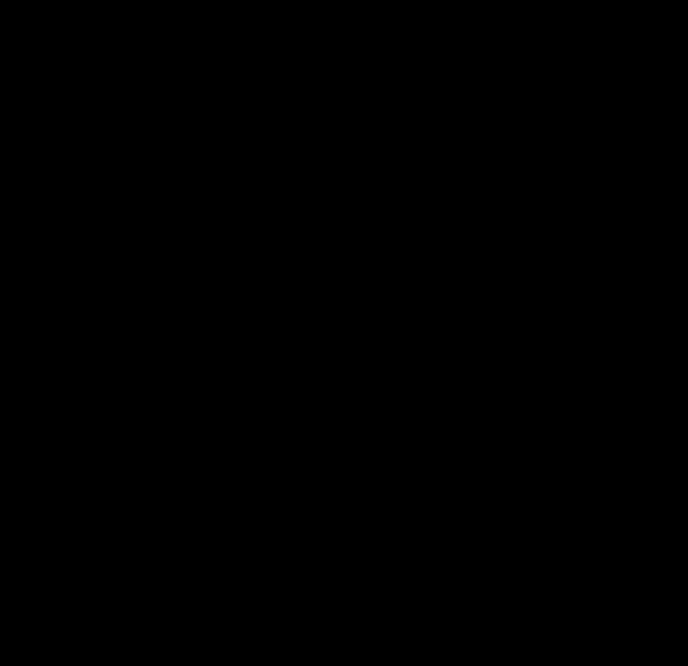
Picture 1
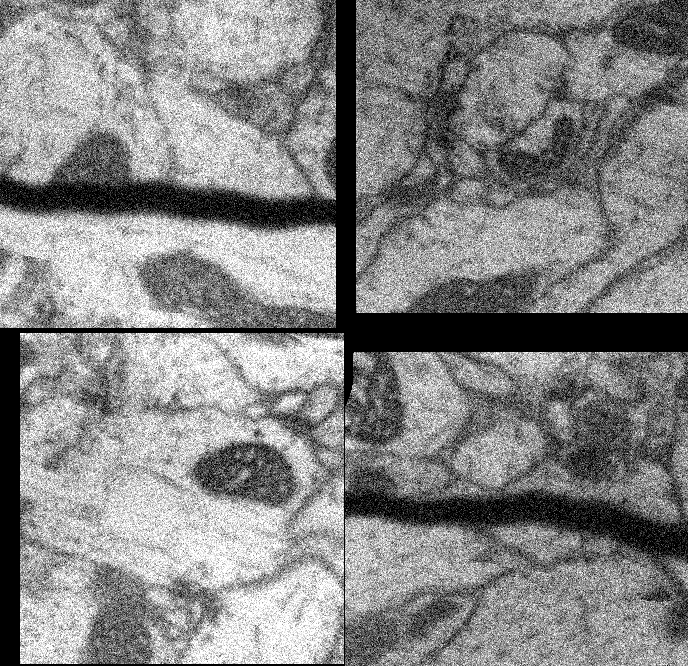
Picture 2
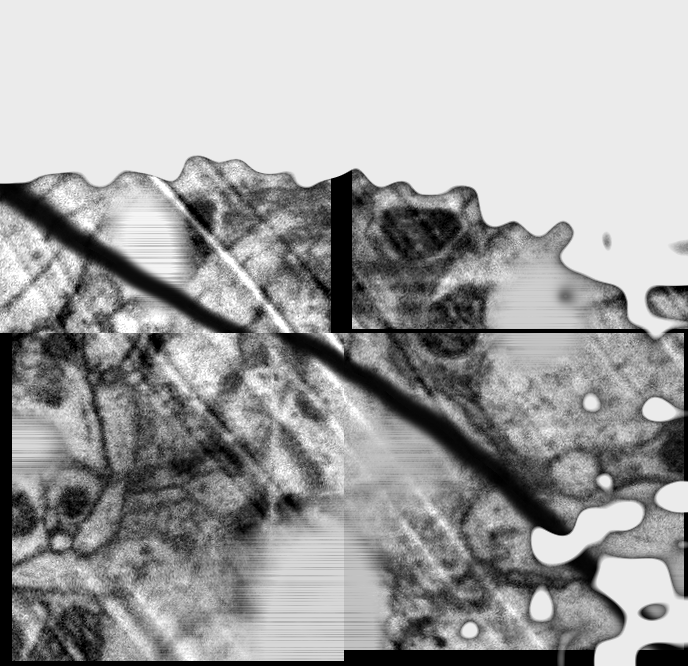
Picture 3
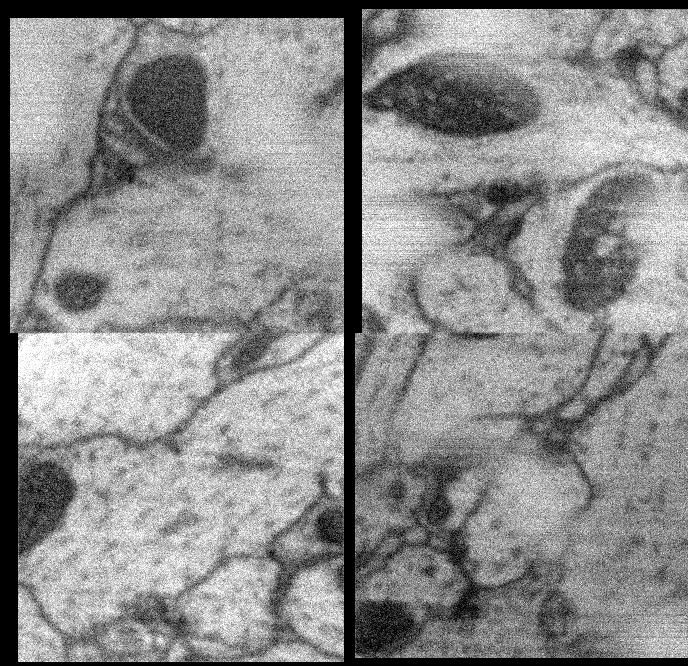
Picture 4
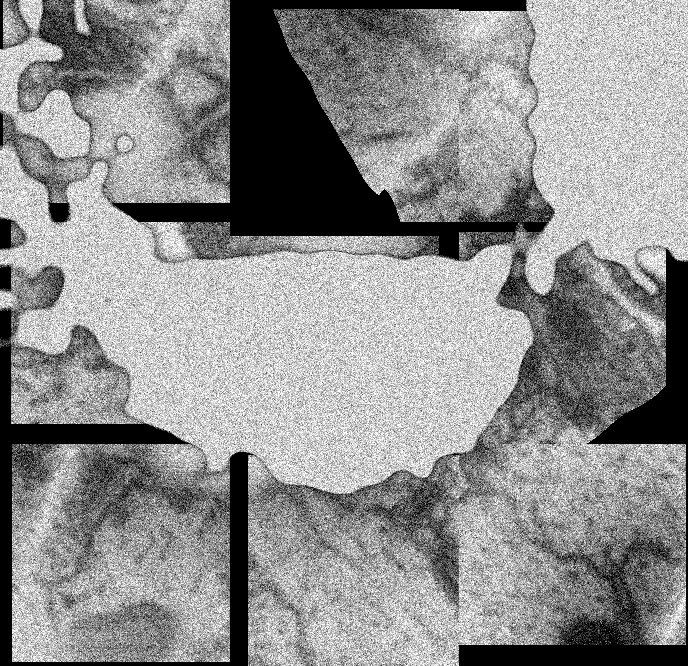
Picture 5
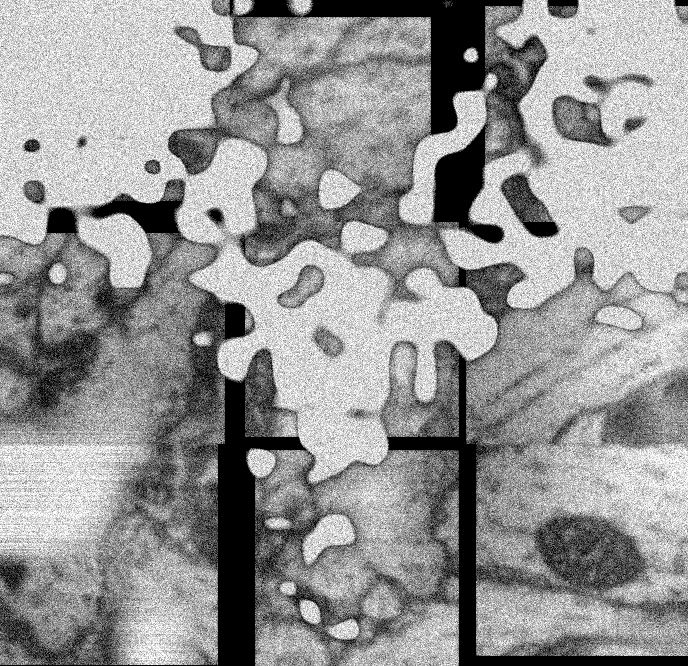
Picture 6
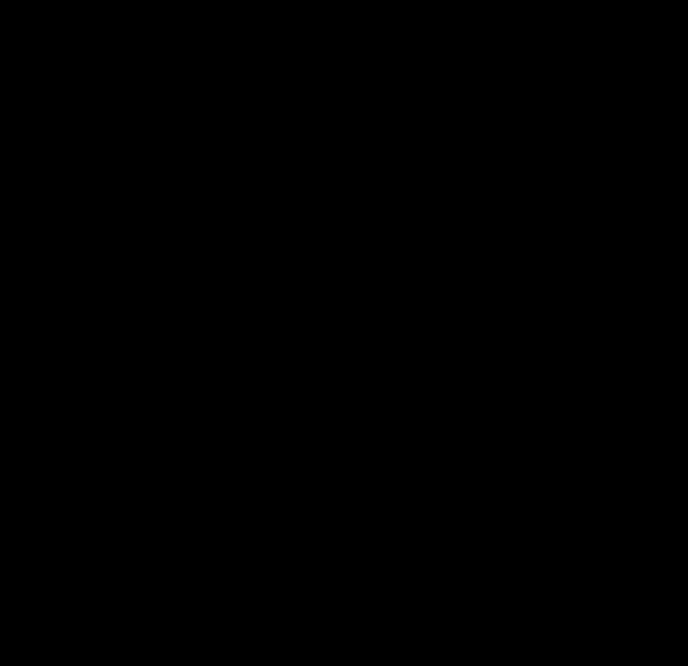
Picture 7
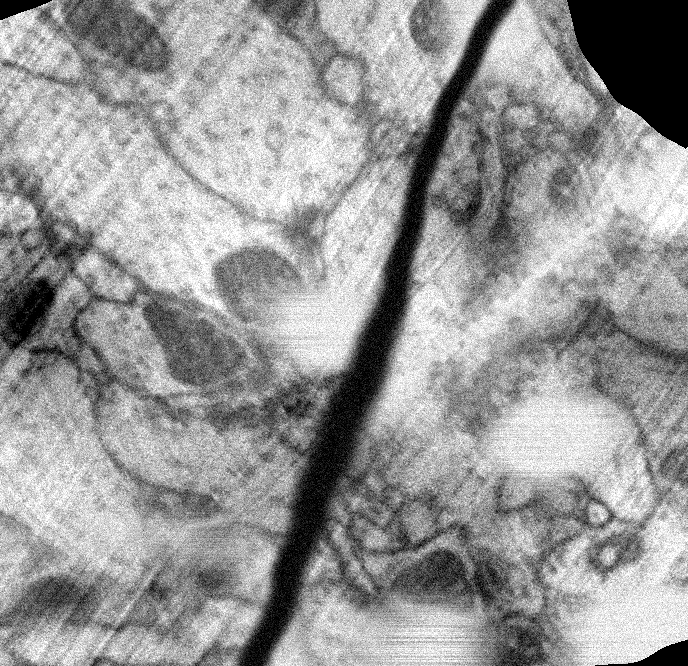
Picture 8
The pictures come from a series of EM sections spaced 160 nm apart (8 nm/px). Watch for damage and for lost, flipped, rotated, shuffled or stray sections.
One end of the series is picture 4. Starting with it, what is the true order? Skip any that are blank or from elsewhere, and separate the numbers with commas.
4, 2, 5, 8, 3, 6

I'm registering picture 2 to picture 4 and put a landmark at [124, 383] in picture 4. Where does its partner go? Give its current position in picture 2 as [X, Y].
[583, 606]

